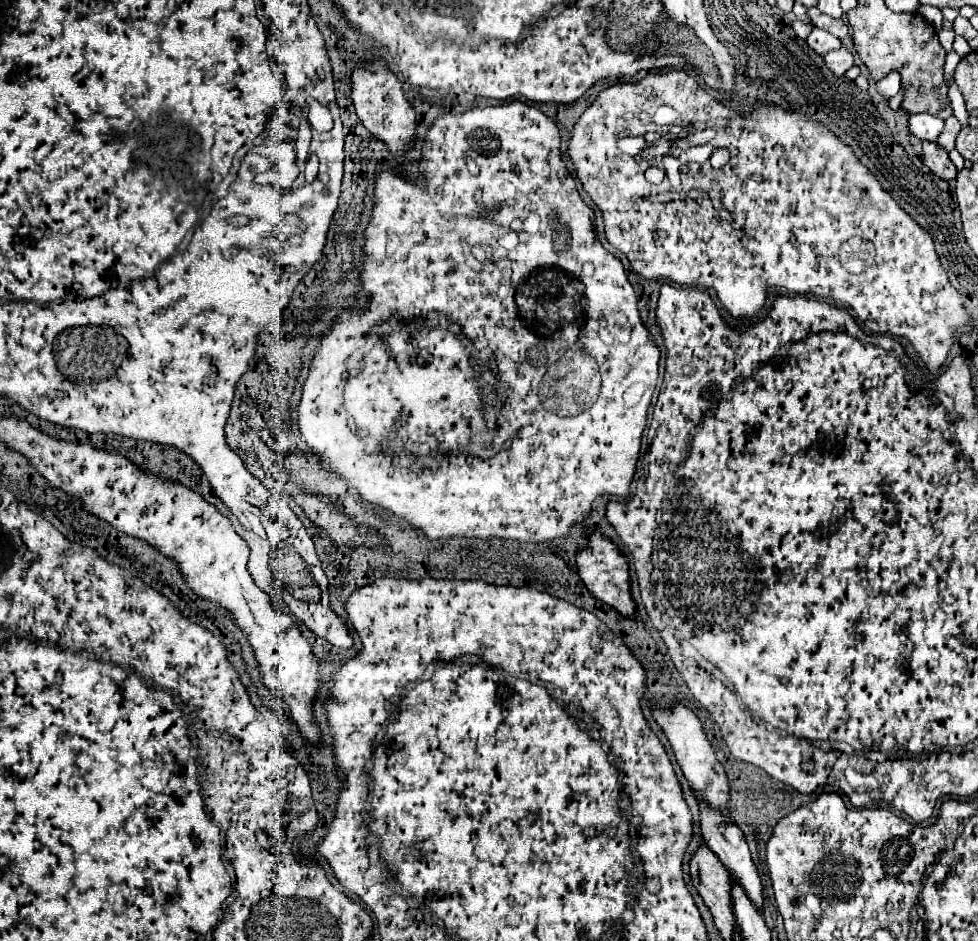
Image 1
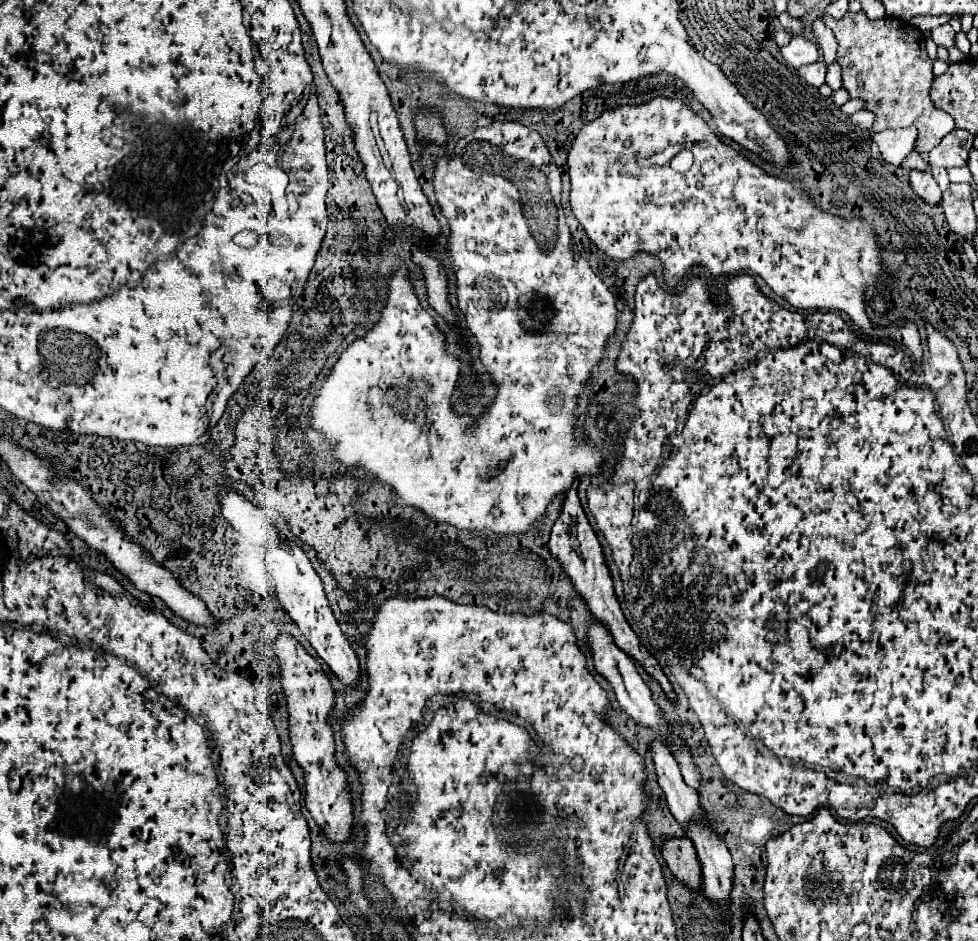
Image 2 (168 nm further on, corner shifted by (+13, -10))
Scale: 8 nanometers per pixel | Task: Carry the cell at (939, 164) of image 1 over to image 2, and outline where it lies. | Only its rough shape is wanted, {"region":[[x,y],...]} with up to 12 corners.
{"region":[[910,170],[912,190],[928,204],[942,198],[930,172]]}

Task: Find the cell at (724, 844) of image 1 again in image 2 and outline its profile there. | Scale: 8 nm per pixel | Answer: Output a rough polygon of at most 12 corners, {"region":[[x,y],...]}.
{"region":[[650,742],[656,778],[680,826],[704,818],[668,746]]}

